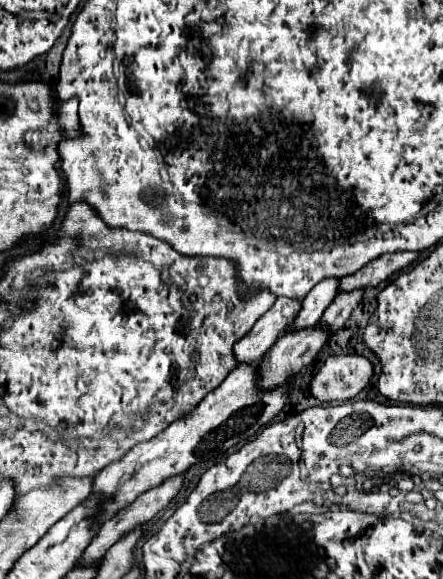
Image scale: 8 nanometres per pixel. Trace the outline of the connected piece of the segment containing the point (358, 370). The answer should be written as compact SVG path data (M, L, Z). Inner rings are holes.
M359 354L329 356L311 382L311 394L321 402L349 400L373 378L373 364Z

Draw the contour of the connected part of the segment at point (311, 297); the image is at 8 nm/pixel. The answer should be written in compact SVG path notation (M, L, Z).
M327 278L327 280L321 280L321 284L317 284L307 296L305 296L305 304L303 304L303 308L301 308L301 312L299 312L299 316L295 318L295 322L293 322L293 326L289 328L289 330L293 330L293 328L307 328L307 326L313 326L313 324L317 324L319 320L321 320L321 314L327 310L327 306L333 302L333 298L337 296L337 292L339 292L339 278Z

